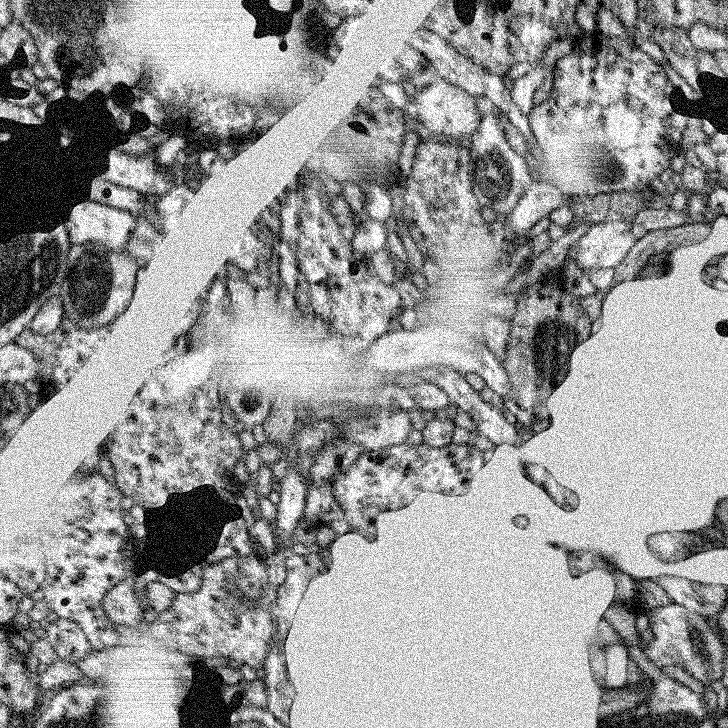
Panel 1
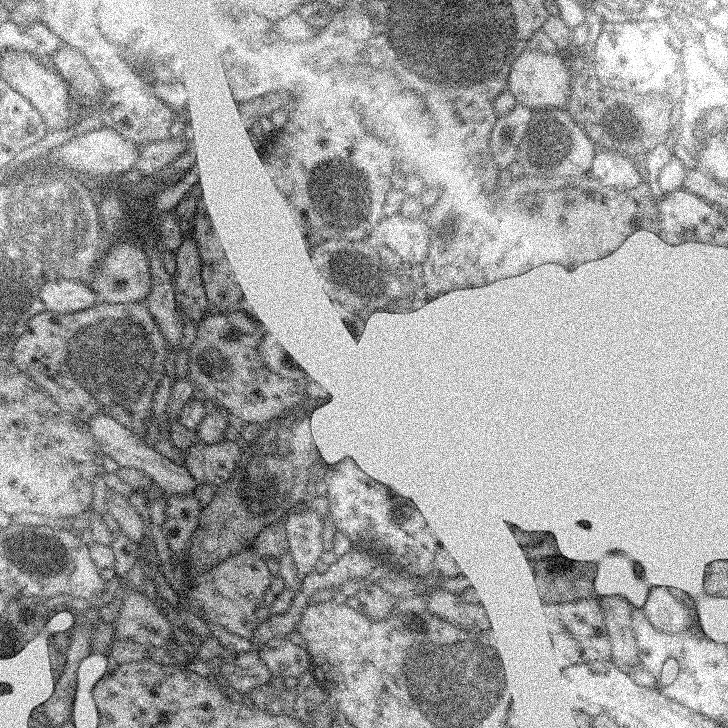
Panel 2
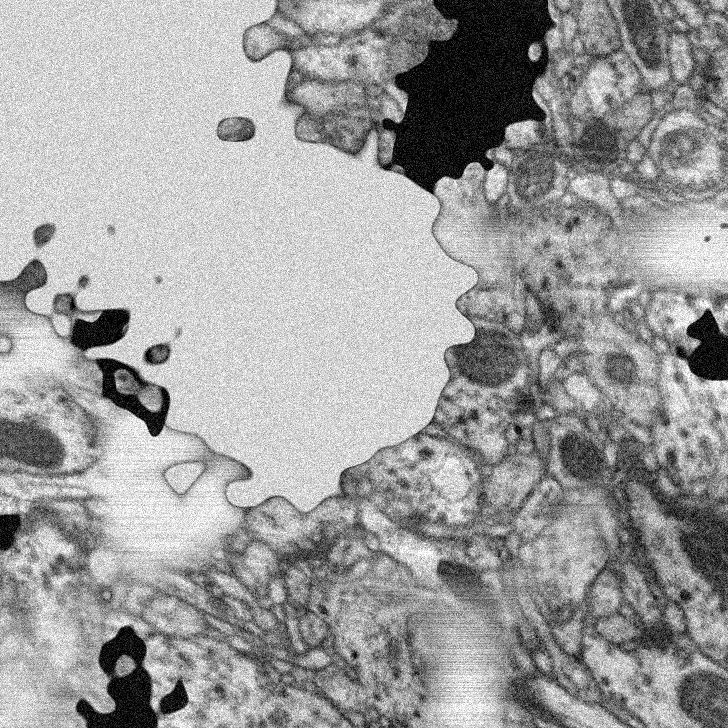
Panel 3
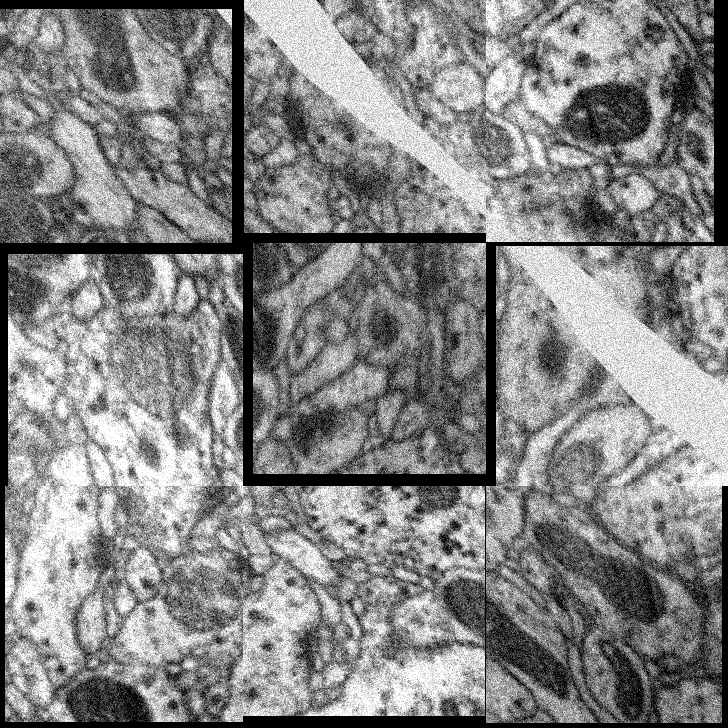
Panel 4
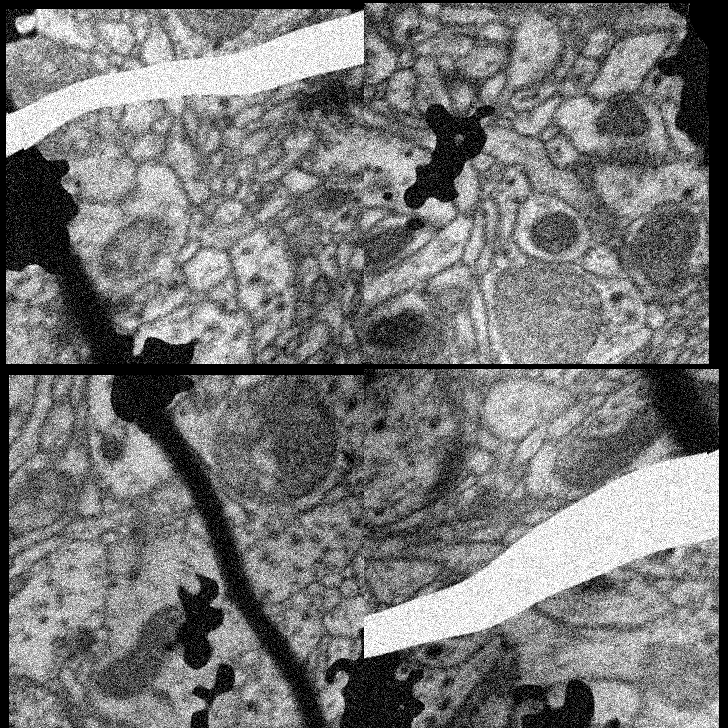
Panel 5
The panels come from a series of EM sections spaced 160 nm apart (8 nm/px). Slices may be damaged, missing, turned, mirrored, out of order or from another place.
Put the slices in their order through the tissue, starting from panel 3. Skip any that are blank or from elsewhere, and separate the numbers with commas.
3, 2, 5, 4, 1

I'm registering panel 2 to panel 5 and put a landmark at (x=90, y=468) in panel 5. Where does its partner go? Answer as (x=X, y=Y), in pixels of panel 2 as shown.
(x=688, y=116)

